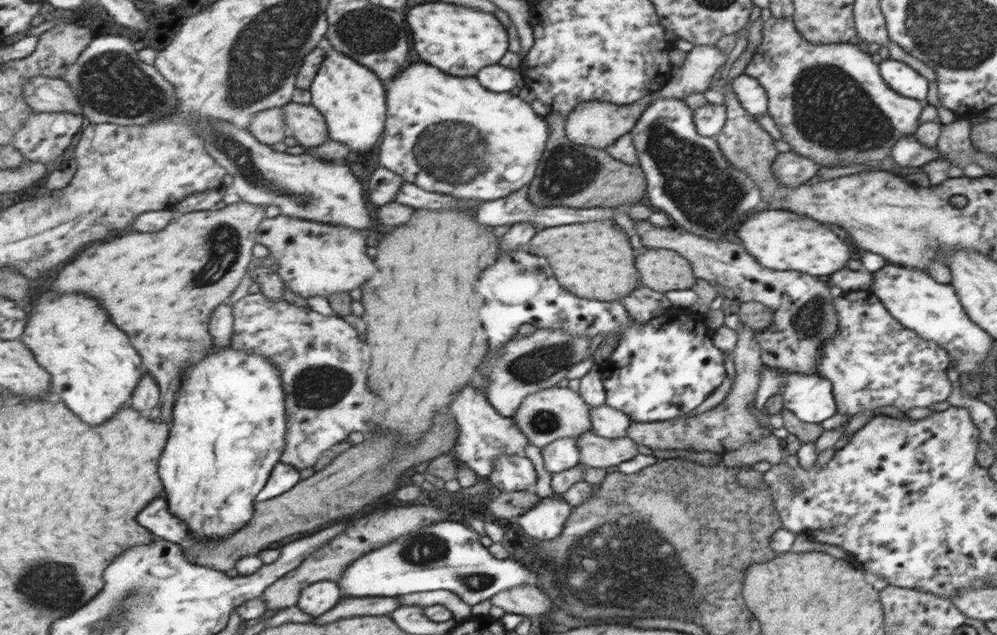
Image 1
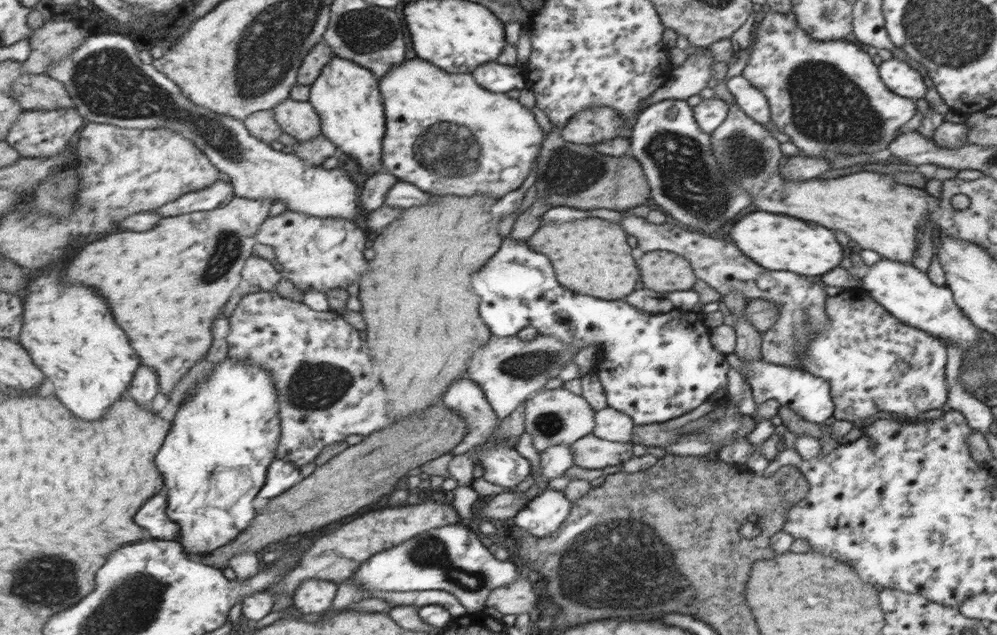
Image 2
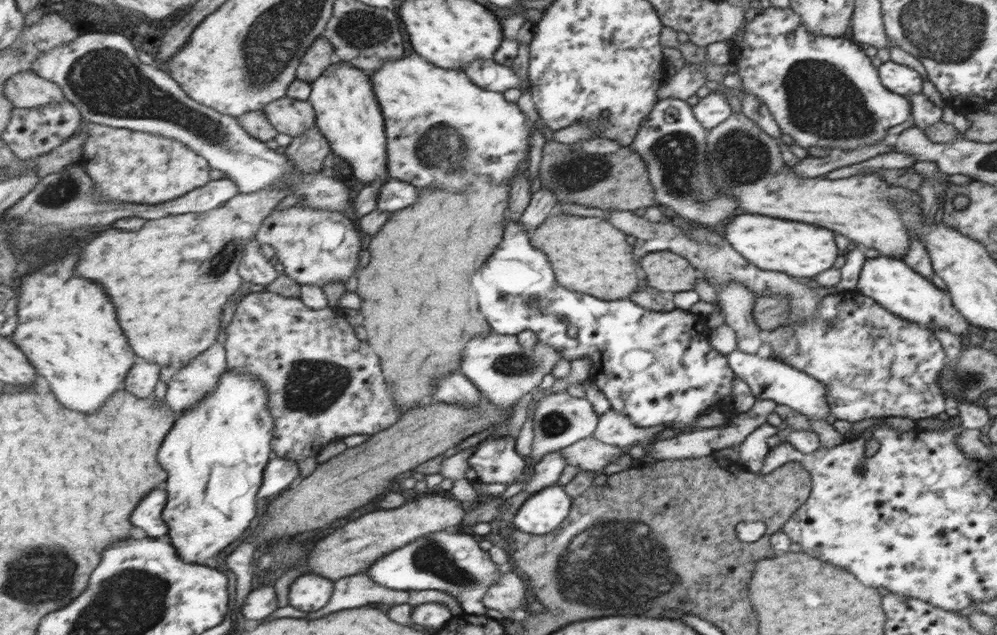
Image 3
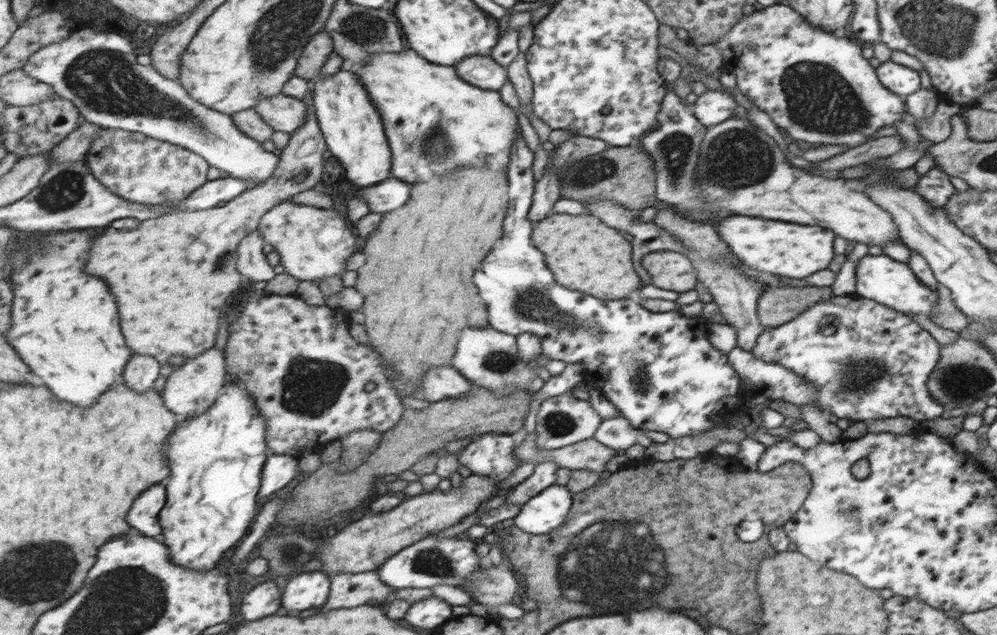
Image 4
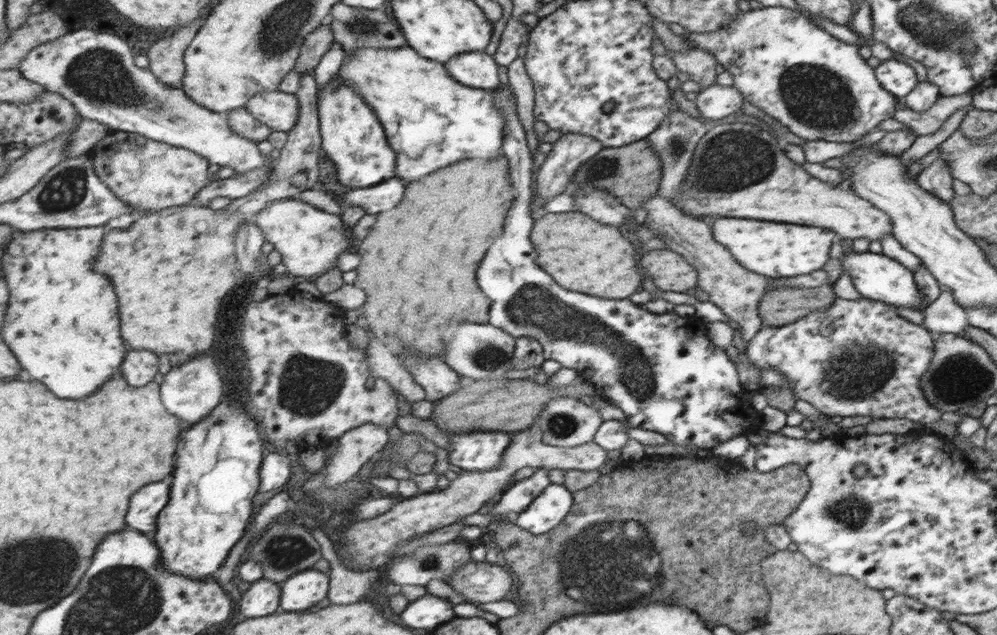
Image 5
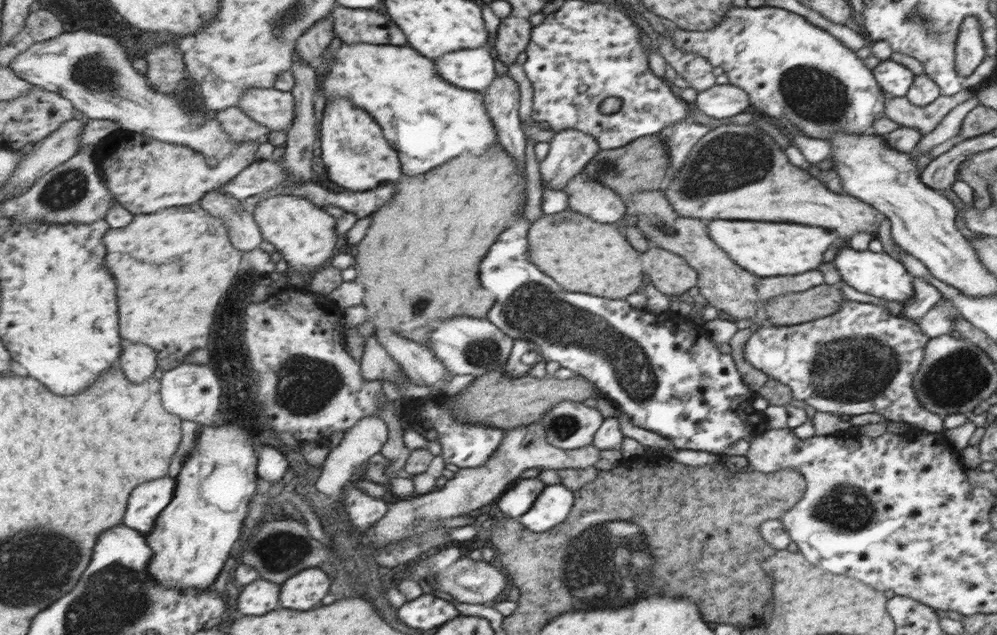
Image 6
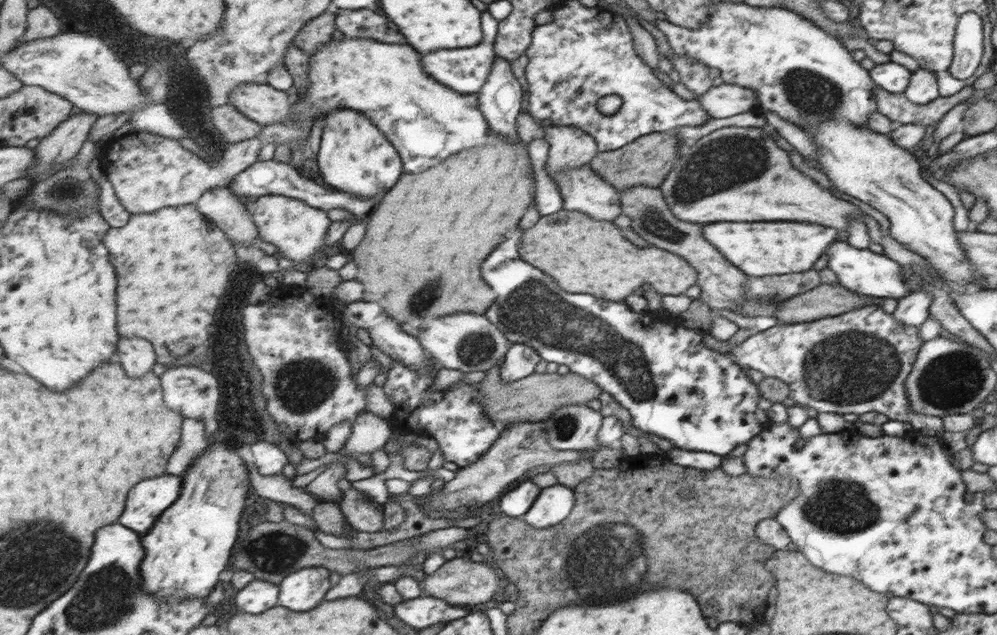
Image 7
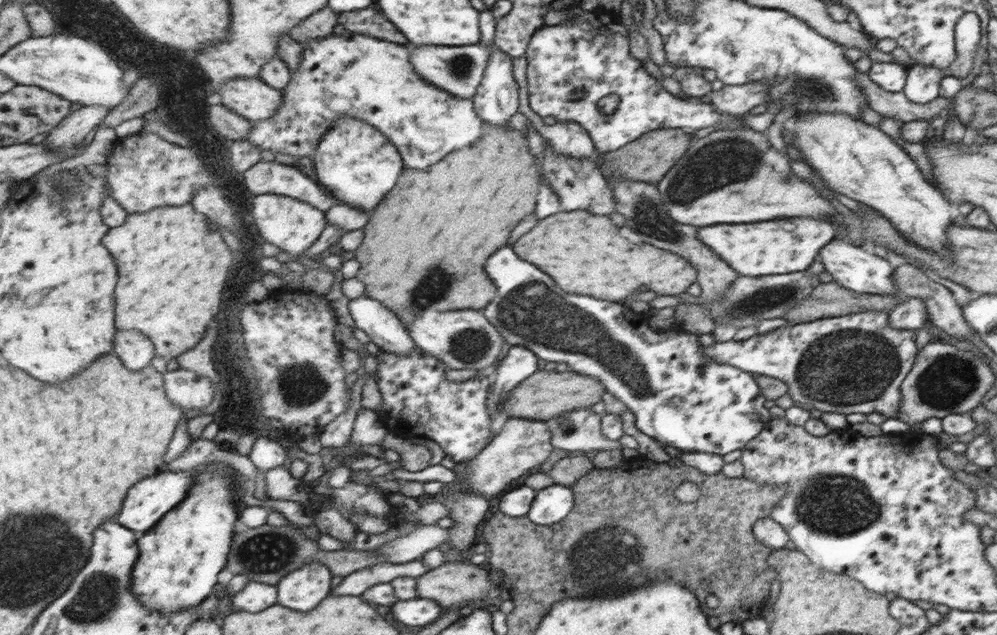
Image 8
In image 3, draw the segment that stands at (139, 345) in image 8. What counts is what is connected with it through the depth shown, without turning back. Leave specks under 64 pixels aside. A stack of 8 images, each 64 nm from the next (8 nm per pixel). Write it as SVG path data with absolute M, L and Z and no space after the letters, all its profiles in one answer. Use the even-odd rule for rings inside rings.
M140 358L128 376L127 389L140 398L152 398L162 377L163 368L152 360Z

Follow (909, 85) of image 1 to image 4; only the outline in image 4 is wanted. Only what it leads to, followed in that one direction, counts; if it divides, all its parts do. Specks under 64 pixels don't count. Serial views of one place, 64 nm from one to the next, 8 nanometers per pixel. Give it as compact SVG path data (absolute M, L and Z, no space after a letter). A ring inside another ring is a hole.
M889 60L880 63L878 71L882 83L892 92L899 93L900 96L907 97L920 88L918 71L912 70L910 67L906 68L906 66L900 66Z

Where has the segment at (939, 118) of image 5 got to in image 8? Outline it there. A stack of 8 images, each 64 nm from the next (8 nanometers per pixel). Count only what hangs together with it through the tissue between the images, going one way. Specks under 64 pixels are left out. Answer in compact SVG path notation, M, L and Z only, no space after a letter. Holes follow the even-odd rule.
M860 72L860 88L867 96L871 110L902 123L920 121L921 119L928 120L928 122L933 121L934 117L939 117L950 111L953 104L953 99L942 96L935 98L928 104L915 104L908 100L903 92L884 90L872 82L866 72Z

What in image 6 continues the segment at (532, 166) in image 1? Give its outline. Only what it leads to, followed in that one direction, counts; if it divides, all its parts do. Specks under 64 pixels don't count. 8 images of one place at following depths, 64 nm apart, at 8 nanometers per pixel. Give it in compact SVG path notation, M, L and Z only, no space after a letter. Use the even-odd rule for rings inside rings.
M355 43L352 45L343 44L342 48L338 52L334 52L332 55L331 65L328 67L328 72L322 76L321 86L323 94L327 99L336 99L336 97L350 97L352 103L359 108L362 108L365 112L371 114L372 117L379 123L380 128L386 133L387 140L392 144L394 148L398 150L399 160L402 162L402 170L406 176L416 176L416 174L424 174L436 166L442 166L446 164L448 160L464 154L464 152L474 152L474 154L484 154L490 146L496 144L496 128L494 128L495 122L492 121L490 114L488 113L486 106L486 96L481 91L471 91L465 88L458 88L458 86L448 83L446 79L439 73L439 69L436 68L436 63L432 59L424 58L420 56L416 50L408 48L408 46L402 46L402 48L396 48L396 46L372 46L372 44Z

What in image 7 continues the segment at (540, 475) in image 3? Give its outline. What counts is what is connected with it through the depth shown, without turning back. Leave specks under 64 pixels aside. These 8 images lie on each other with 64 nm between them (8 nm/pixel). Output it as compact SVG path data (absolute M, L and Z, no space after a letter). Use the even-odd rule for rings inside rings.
M523 479L513 489L507 490L500 496L500 511L504 515L521 518L530 510L540 491L540 486L530 479Z

